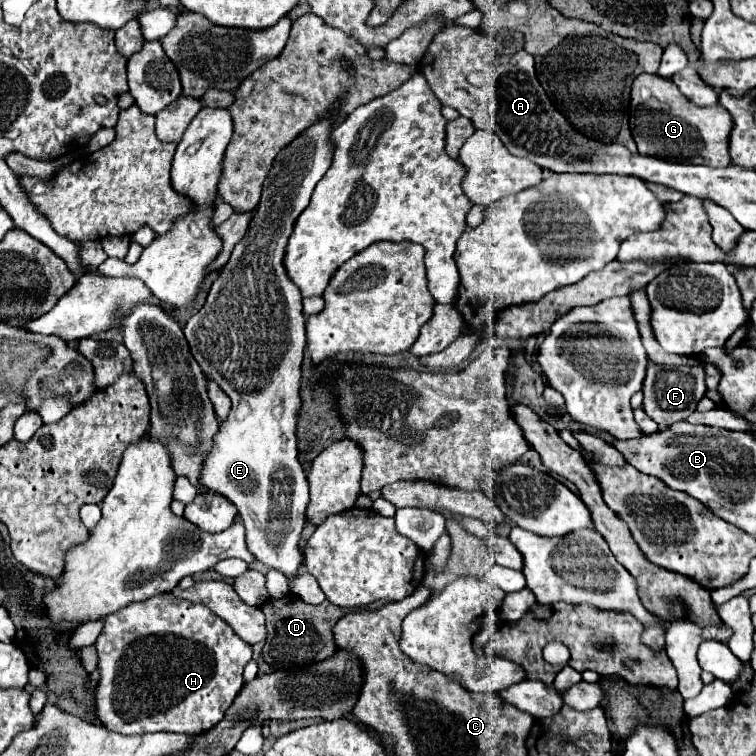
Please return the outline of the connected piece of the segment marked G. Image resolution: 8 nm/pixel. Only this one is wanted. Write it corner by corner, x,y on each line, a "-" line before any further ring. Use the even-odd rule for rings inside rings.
641,74
633,82
631,100
635,106
635,120
633,120
633,138
637,142
637,148
641,154
651,154
655,158
663,158
669,162
679,164
705,164
713,168
725,168
731,164
729,156
729,136
733,128
731,114
719,106
697,106
677,90
677,86
671,80
665,80
657,74
-
645,86
653,92
651,100
643,102
639,96
639,88
-
645,116
645,118
643,118
-
645,120
645,122
641,122
-
651,122
651,124
649,124

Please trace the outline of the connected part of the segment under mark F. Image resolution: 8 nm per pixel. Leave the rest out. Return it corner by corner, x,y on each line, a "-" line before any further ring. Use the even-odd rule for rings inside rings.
649,364
647,376
643,382
643,410
659,424
671,426
679,420
685,420
689,414
695,412
697,402
705,396
705,372
703,366
681,366
681,368
665,368

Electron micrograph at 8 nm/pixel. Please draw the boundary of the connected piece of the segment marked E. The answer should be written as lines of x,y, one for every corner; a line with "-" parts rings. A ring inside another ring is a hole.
335,102
333,110
301,132
289,146
285,146
265,182
261,202
255,208
255,214
249,222
247,234
237,242
231,252
229,262
219,272
213,282
209,296
203,308
189,318
183,332
189,342
191,354
201,366
203,374
219,384
219,388
231,398
231,412
221,422
219,432
213,438
213,446
203,460
199,482
205,484
207,490
219,492
229,498
245,524
245,540
249,552
265,564
267,568
277,568
285,576
297,576
303,556
299,550
301,530
305,526
305,508
309,504
309,484
307,474
297,460
297,422
301,410
301,364
305,352
305,316
301,312
301,292
287,276
283,266
283,256
287,248
287,240
293,232
295,220
307,208
315,184
325,176
333,158
333,142
331,128
337,118
339,102

